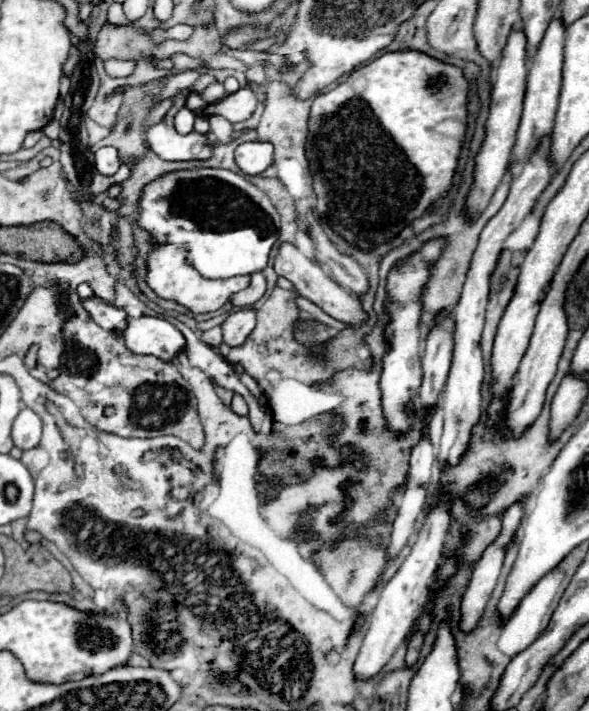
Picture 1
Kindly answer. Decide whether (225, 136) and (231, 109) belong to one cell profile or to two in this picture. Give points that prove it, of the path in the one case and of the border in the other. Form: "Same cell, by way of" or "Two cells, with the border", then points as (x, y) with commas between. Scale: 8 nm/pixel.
Two cells, with the border (208, 116), (210, 116), (214, 111), (218, 111), (220, 115), (223, 115), (230, 123), (232, 123)

